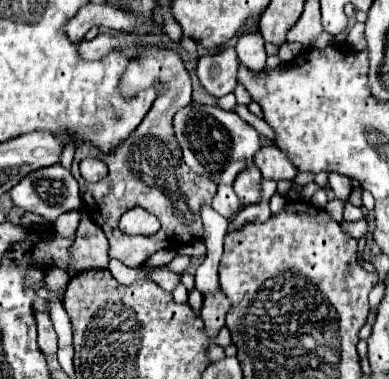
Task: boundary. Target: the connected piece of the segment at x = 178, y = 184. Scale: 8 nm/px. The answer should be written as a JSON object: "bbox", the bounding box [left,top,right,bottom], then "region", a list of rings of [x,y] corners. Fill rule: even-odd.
{"bbox":[72,49,216,267],"region":[[[152,49],[150,53],[144,53],[140,61],[127,65],[119,90],[124,97],[131,97],[137,90],[146,87],[156,87],[158,97],[156,105],[152,105],[150,113],[144,117],[144,121],[136,127],[136,131],[118,147],[114,153],[106,155],[100,153],[94,145],[82,143],[78,145],[74,153],[72,163],[72,175],[80,183],[80,195],[84,201],[84,207],[90,215],[90,219],[102,227],[110,241],[110,257],[122,261],[128,267],[138,267],[146,261],[148,255],[156,253],[158,249],[170,249],[178,251],[184,245],[196,243],[204,239],[204,225],[200,219],[202,205],[210,205],[216,195],[216,185],[196,175],[190,167],[186,167],[182,159],[182,151],[178,147],[176,135],[172,131],[172,119],[178,109],[190,105],[192,101],[192,83],[190,75],[184,69],[182,59],[178,53],[172,53],[170,49]],[[86,157],[100,159],[108,165],[108,175],[98,183],[88,183],[80,171],[78,163]],[[132,207],[142,207],[156,215],[162,223],[160,231],[152,237],[128,237],[118,229],[118,219],[122,213],[126,213]]]}

